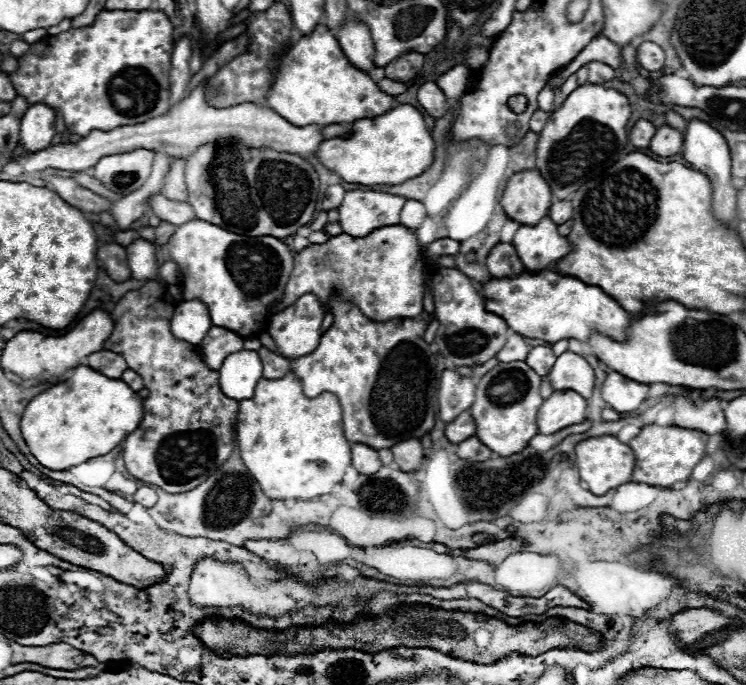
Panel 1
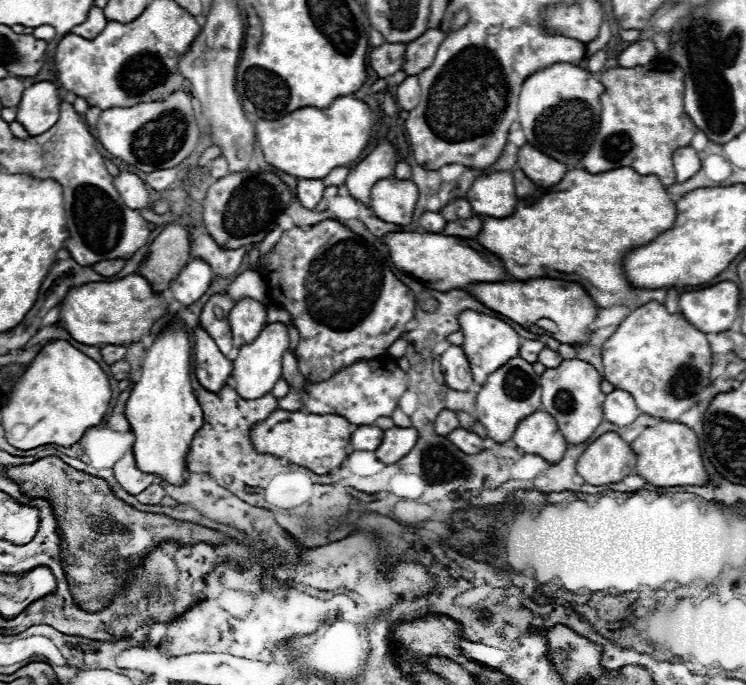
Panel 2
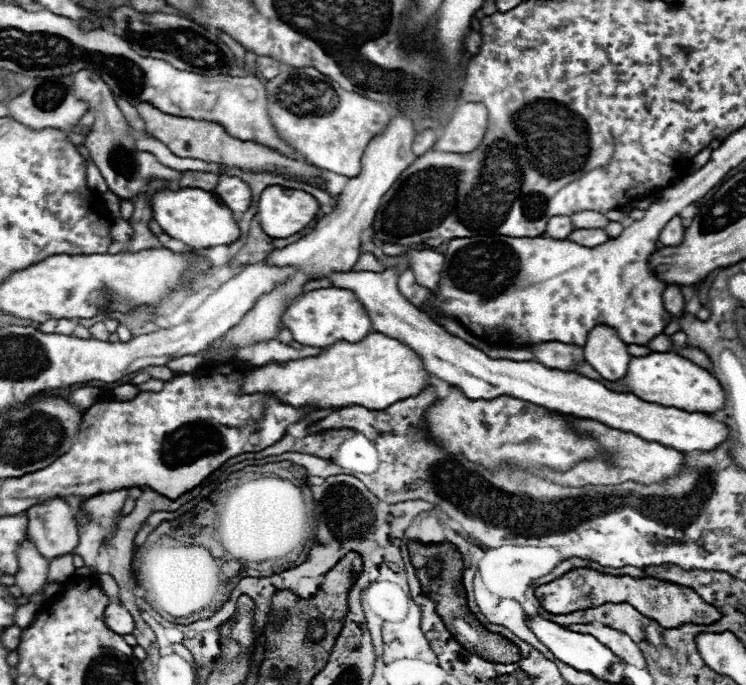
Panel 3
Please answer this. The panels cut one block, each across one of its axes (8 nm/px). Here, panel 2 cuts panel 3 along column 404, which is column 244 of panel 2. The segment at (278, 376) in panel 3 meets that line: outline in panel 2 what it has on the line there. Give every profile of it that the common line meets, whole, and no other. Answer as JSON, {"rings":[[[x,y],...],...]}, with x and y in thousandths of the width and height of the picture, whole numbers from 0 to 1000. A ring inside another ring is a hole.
{"rings":[[[367,470],[367,473],[357,473],[349,491],[338,502],[327,502],[319,511],[311,549],[316,552],[316,569],[324,581],[340,584],[359,575],[367,566],[367,561],[378,552],[378,520],[386,511],[386,499],[389,493],[386,493],[383,473]]]}

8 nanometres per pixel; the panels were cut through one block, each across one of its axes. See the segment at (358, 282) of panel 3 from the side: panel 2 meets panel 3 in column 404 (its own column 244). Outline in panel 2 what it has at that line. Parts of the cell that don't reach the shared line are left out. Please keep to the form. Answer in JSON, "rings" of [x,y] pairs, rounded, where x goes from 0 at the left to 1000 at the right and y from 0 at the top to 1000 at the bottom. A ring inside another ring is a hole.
{"rings":[[[324,435],[308,453],[306,467],[314,488],[314,508],[322,508],[340,499],[357,476],[357,447],[338,435]]]}

